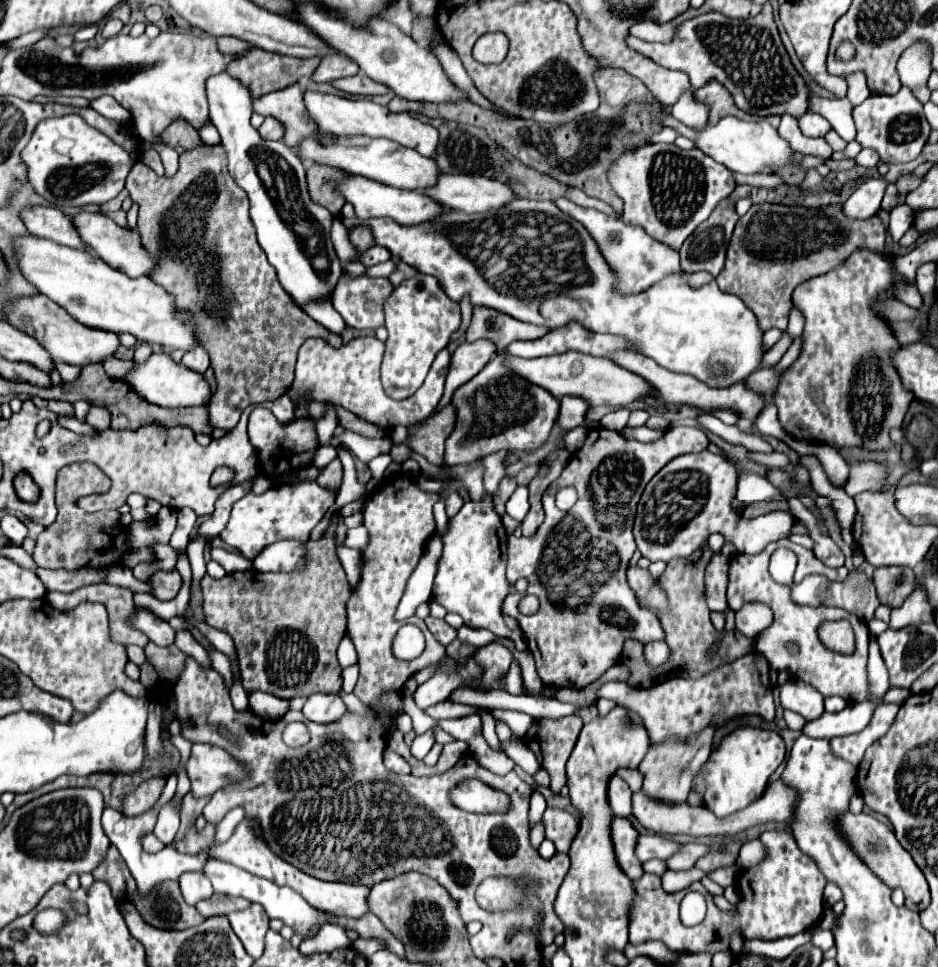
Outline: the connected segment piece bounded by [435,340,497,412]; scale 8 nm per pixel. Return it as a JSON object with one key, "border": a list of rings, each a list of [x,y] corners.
{"border":[[[477,340],[471,344],[463,342],[451,358],[445,392],[443,392],[443,398],[439,400],[435,412],[445,408],[453,398],[453,390],[457,390],[461,384],[469,382],[473,376],[477,376],[477,372],[481,372],[485,368],[485,364],[495,356],[495,352],[497,352],[497,346],[491,340]]]}

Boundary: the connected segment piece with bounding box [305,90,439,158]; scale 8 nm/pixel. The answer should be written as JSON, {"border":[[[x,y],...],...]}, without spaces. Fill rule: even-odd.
{"border":[[[305,92],[307,110],[313,116],[313,120],[319,124],[321,130],[337,134],[337,136],[369,136],[369,138],[387,138],[393,140],[405,148],[417,150],[421,156],[435,158],[437,146],[439,146],[439,132],[431,124],[425,124],[407,112],[395,114],[389,112],[387,106],[369,102],[369,100],[347,100],[343,96],[333,94],[321,94],[321,92]]]}

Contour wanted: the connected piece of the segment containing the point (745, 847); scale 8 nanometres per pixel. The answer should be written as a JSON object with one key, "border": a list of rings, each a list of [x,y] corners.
{"border":[[[754,839],[742,845],[736,863],[743,869],[750,868],[763,860],[767,851],[759,839]]]}

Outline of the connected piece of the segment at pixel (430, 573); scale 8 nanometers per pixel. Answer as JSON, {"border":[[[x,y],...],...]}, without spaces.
{"border":[[[433,536],[427,544],[427,552],[421,556],[423,560],[417,564],[415,572],[409,578],[405,596],[399,602],[399,608],[395,612],[397,620],[405,620],[409,616],[415,614],[415,608],[423,602],[427,602],[431,598],[431,586],[433,586],[433,578],[437,572],[437,560],[441,556],[441,538]]]}

